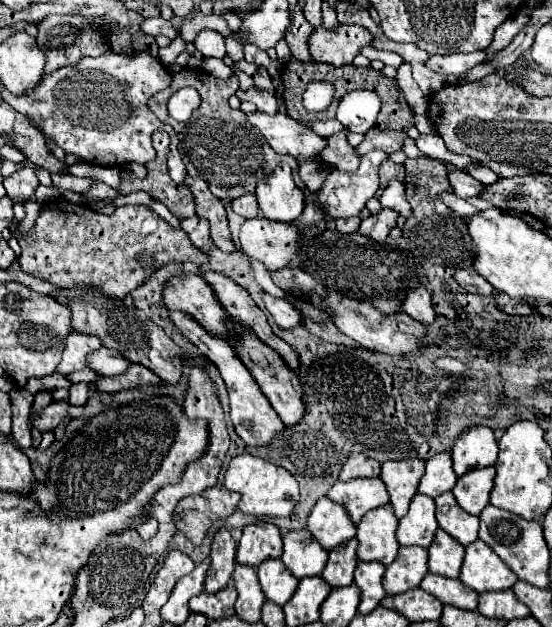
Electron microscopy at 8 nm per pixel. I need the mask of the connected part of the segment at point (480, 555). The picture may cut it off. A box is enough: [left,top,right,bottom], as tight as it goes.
[461,539,517,593]

